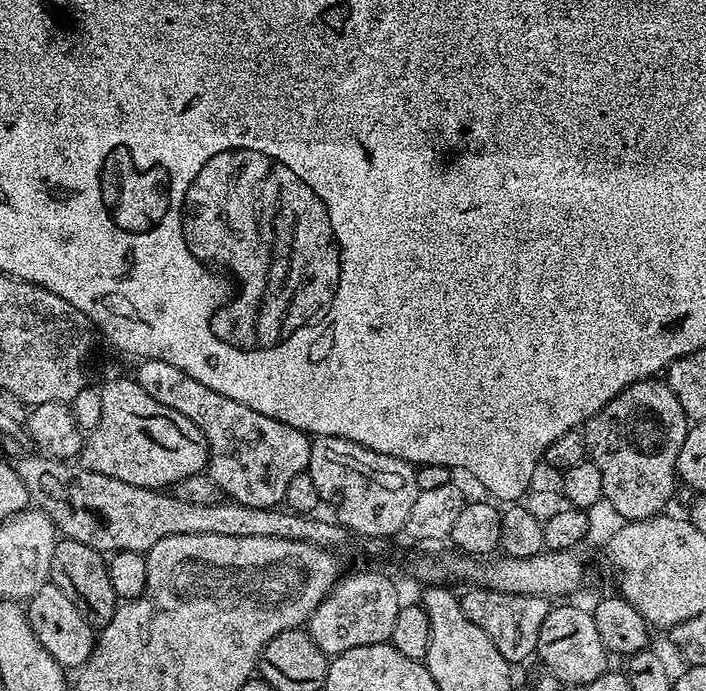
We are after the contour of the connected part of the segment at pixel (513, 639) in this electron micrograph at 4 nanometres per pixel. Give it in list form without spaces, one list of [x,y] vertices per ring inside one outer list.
[[[472,586],[468,593],[460,596],[462,614],[479,626],[489,636],[490,642],[498,649],[498,654],[506,658],[506,662],[519,666],[523,660],[528,660],[537,655],[538,634],[542,634],[542,622],[546,622],[546,614],[550,607],[547,596],[534,594],[506,594],[498,590]]]

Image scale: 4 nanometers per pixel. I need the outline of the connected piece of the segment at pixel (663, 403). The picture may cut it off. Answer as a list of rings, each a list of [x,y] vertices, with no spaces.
[[[663,379],[639,380],[626,390],[622,390],[598,414],[590,417],[582,426],[588,460],[598,466],[602,474],[603,499],[608,502],[621,517],[621,521],[645,520],[651,516],[659,516],[665,511],[668,499],[676,492],[678,477],[676,463],[682,450],[682,442],[686,442],[686,434],[690,427],[688,415],[682,410],[678,398],[674,398]]]

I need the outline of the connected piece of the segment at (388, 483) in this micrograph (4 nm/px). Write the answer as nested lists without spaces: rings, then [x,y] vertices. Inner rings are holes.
[[[337,436],[312,440],[306,471],[314,478],[321,501],[336,508],[335,519],[360,538],[392,538],[395,532],[403,533],[410,509],[421,492],[413,465]]]

